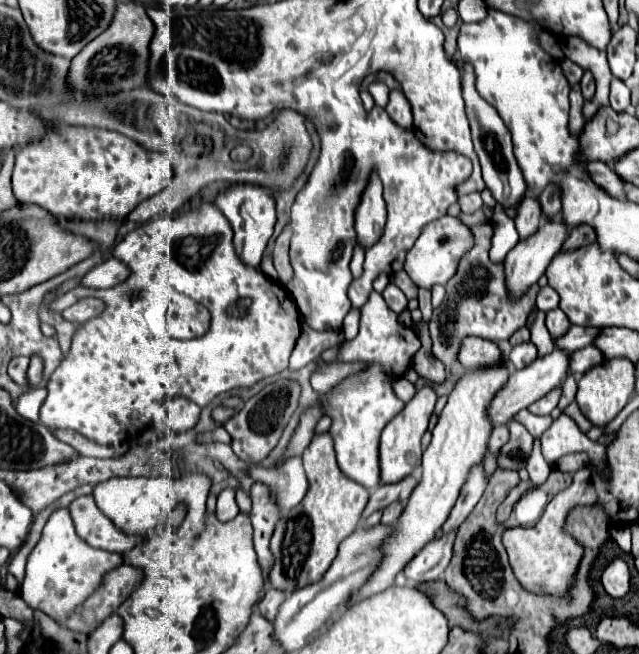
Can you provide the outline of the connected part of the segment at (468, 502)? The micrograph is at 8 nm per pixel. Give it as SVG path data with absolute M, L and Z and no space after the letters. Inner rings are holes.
M481 464L481 466L477 466L469 474L469 480L467 480L465 488L461 490L461 496L459 496L457 504L453 506L453 512L449 514L449 520L441 528L443 530L443 536L449 534L449 532L453 532L453 530L459 530L459 526L465 522L465 518L471 514L471 510L479 502L485 486L487 486L487 478L483 474L483 464Z

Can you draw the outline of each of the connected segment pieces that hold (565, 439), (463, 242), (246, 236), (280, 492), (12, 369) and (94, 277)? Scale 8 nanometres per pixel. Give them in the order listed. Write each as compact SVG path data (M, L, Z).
M561 414L557 420L553 420L549 430L545 430L539 440L541 440L543 458L549 464L571 452L587 452L591 462L603 472L607 472L605 446L599 442L591 442L569 416Z
M443 216L441 220L435 220L421 232L417 238L417 244L407 252L405 272L415 282L415 286L431 290L435 284L447 284L453 274L457 272L459 260L473 248L473 232L467 224L463 224L457 216Z
M239 184L239 186L229 188L225 194L217 196L215 204L225 214L225 218L231 222L231 228L235 232L233 244L235 244L237 256L243 260L243 264L255 270L261 270L259 264L261 264L265 246L269 242L269 236L273 234L273 226L275 226L275 202L271 194L261 186Z
M293 456L277 468L265 468L261 464L250 466L249 476L269 486L273 500L277 502L277 508L281 508L281 512L297 506L307 492L307 478L303 472L301 456Z
M15 356L15 358L11 358L11 362L9 362L9 366L7 366L7 372L9 372L11 380L13 380L15 384L19 384L21 388L29 388L27 364L29 364L29 358L27 358L27 356Z
M109 258L109 260L101 262L99 266L95 266L91 272L87 272L83 276L81 284L91 286L91 288L111 288L111 286L121 284L129 276L131 276L131 270L127 264L123 264L121 260Z

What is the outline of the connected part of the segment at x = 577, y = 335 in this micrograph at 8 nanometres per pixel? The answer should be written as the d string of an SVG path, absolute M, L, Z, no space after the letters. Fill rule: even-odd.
M571 326L569 332L557 340L555 344L559 348L565 348L567 352L575 352L581 348L587 348L595 342L595 338L599 336L599 328L589 328L589 326Z

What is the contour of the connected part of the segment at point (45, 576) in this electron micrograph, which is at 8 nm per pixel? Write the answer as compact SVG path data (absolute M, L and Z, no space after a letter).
M67 508L53 512L49 522L41 532L41 540L31 550L27 558L25 578L19 588L19 596L29 604L31 610L41 610L55 622L65 622L75 614L75 608L81 606L101 584L107 572L125 562L123 554L105 552L87 546L75 532Z

